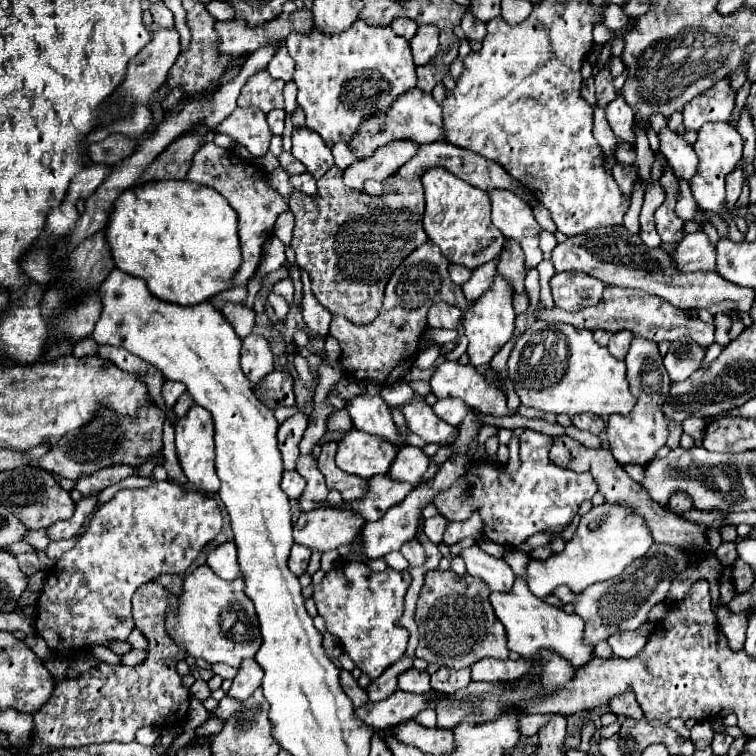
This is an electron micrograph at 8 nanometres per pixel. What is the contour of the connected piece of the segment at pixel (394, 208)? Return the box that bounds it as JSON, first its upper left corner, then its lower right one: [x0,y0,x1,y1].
[288,141,532,325]

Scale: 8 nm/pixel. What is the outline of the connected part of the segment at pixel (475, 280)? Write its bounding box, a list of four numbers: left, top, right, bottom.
[462,259,498,303]

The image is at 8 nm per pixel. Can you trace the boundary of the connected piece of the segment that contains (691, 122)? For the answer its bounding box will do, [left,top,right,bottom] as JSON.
[682,79,736,131]

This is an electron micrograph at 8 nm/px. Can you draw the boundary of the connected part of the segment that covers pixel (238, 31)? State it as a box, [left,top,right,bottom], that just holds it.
[216,9,314,55]

